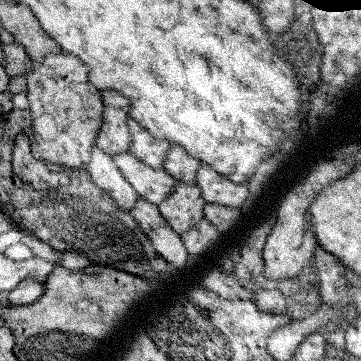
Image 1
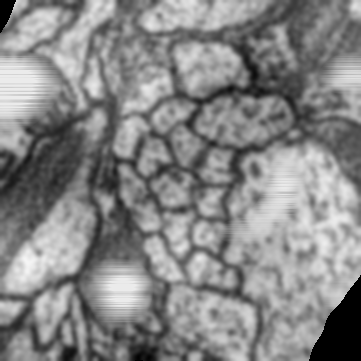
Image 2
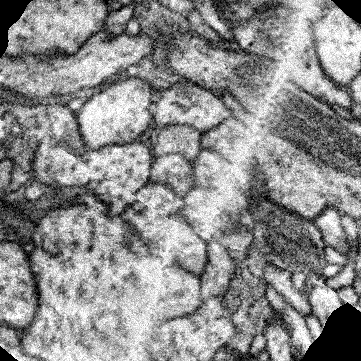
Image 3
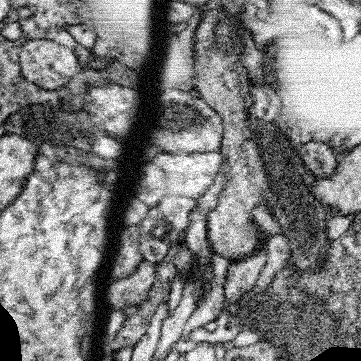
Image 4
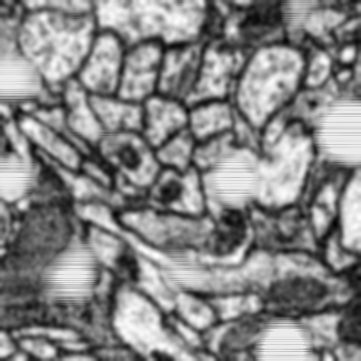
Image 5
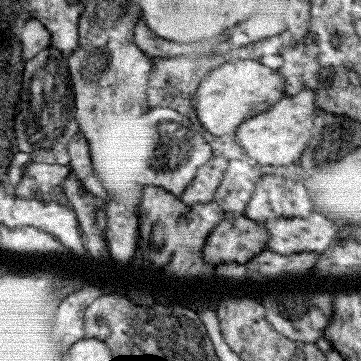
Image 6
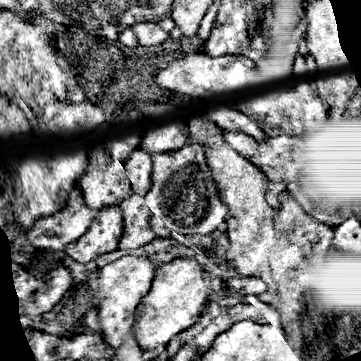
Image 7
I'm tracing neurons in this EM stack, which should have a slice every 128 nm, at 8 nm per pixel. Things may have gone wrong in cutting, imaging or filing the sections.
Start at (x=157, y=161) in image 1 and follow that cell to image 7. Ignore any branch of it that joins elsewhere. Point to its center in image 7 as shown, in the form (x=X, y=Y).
(x=44, y=181)

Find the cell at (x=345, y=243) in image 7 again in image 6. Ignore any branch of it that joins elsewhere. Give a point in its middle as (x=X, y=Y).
(x=33, y=37)

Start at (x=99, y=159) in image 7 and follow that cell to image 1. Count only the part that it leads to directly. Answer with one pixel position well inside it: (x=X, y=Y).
(x=182, y=209)

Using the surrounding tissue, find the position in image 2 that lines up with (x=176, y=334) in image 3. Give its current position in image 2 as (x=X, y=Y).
(x=231, y=311)

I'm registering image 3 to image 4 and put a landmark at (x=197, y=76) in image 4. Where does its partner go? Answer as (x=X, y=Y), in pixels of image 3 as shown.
(x=166, y=73)

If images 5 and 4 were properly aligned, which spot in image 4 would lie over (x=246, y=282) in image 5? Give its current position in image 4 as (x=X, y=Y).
(x=226, y=89)

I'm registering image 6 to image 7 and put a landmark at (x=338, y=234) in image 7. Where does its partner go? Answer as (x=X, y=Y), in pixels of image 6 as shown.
(x=56, y=42)

